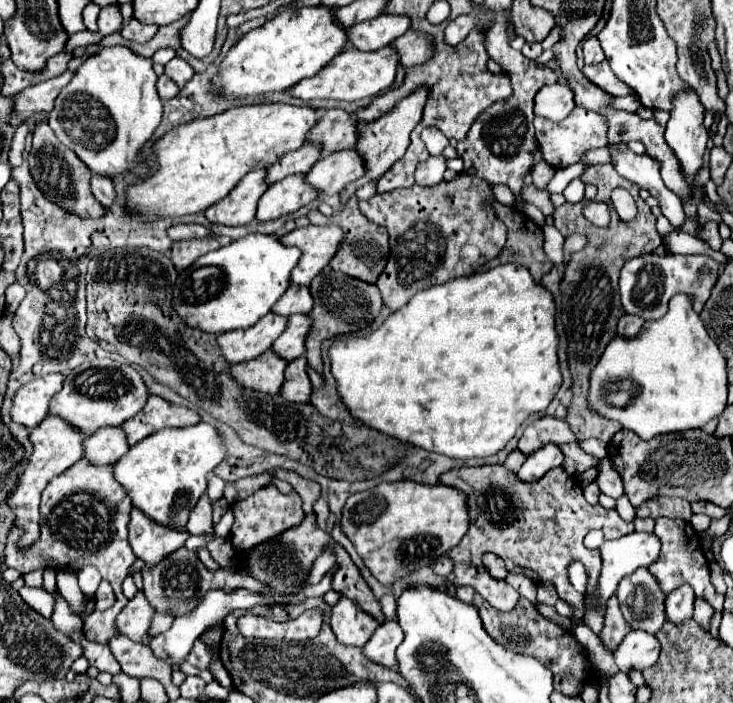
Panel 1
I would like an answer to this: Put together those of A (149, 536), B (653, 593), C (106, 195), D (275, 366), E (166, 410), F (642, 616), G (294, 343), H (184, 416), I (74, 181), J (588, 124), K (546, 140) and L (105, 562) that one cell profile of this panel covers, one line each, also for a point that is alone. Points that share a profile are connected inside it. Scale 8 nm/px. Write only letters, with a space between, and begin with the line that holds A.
A
B F
C
D
E H
G
I
J K
L

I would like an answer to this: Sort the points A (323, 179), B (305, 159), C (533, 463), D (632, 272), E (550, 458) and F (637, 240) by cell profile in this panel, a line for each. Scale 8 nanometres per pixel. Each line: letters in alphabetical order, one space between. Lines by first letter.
A
B
C E
D
F

